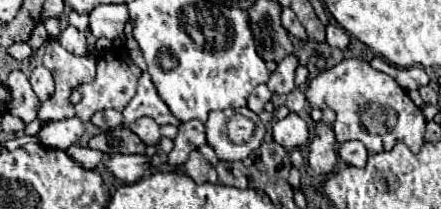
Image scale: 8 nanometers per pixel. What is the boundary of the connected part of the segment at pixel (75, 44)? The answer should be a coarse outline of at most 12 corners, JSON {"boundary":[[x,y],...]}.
{"boundary":[[72,25],[58,41],[74,55],[88,53],[84,33]]}

